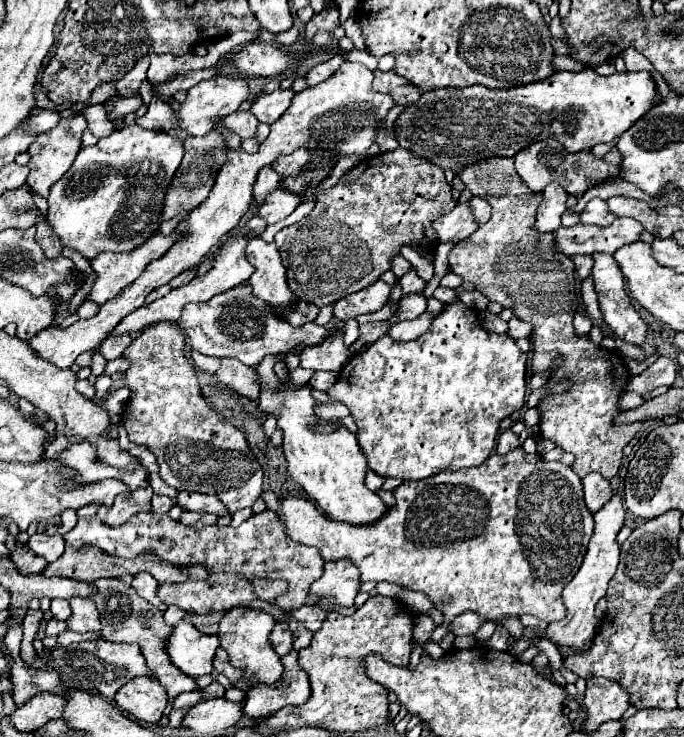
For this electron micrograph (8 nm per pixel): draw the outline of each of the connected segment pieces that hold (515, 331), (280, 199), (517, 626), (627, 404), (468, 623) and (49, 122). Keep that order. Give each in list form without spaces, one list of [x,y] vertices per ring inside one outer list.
[[[511,318],[509,320],[509,330],[507,330],[507,334],[511,336],[511,338],[515,338],[515,340],[519,340],[519,338],[529,338],[529,334],[531,334],[531,326],[527,324],[527,322],[521,322],[519,318]]]
[[[277,188],[273,194],[269,194],[269,198],[265,198],[265,202],[259,206],[259,216],[267,222],[267,224],[275,224],[283,218],[287,218],[301,202],[299,194],[293,194],[285,188]]]
[[[507,617],[502,619],[497,623],[497,625],[503,626],[508,630],[511,636],[514,636],[516,639],[520,639],[523,636],[523,626],[519,618]]]
[[[623,392],[621,402],[619,402],[619,408],[621,410],[633,410],[633,408],[641,406],[643,402],[645,402],[645,398],[641,394],[637,394],[637,392]]]
[[[465,612],[459,614],[451,624],[449,624],[449,632],[453,632],[455,636],[475,636],[477,630],[485,624],[485,620],[481,620],[481,616],[477,616],[475,612]]]
[[[43,110],[37,118],[31,118],[29,126],[33,126],[33,130],[37,130],[37,134],[41,134],[45,130],[55,128],[57,124],[59,124],[59,114],[53,110]]]

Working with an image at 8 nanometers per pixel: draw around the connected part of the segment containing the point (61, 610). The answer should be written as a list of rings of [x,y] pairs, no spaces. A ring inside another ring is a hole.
[[[53,600],[51,602],[51,612],[57,620],[67,620],[71,616],[71,608],[67,600]]]

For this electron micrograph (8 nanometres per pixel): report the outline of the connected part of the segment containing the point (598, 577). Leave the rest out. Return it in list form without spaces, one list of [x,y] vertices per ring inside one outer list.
[[[613,496],[609,504],[605,504],[597,514],[595,514],[595,530],[593,536],[589,540],[589,548],[587,554],[583,558],[583,564],[579,568],[579,572],[573,576],[573,580],[563,588],[563,604],[567,608],[567,616],[559,622],[553,622],[545,628],[545,632],[541,634],[543,638],[551,640],[555,646],[567,646],[571,648],[575,654],[585,654],[587,650],[587,642],[591,642],[597,634],[600,620],[595,618],[593,610],[599,598],[605,596],[607,584],[613,578],[617,564],[619,564],[619,544],[617,544],[617,532],[621,530],[625,520],[625,508],[621,504],[619,496]]]

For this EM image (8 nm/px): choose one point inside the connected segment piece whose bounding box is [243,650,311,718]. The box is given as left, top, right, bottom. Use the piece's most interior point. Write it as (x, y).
(293, 687)

